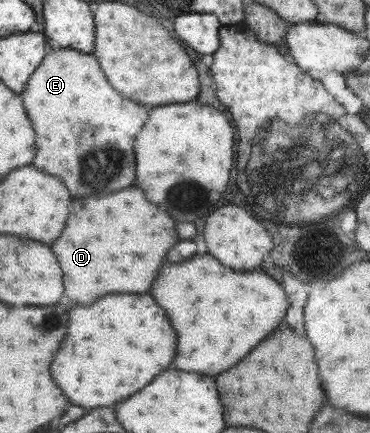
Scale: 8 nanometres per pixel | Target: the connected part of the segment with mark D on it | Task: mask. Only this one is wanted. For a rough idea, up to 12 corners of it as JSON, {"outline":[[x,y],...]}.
{"outline":[[141,189],[75,199],[51,243],[65,295],[145,293],[173,219]]}

